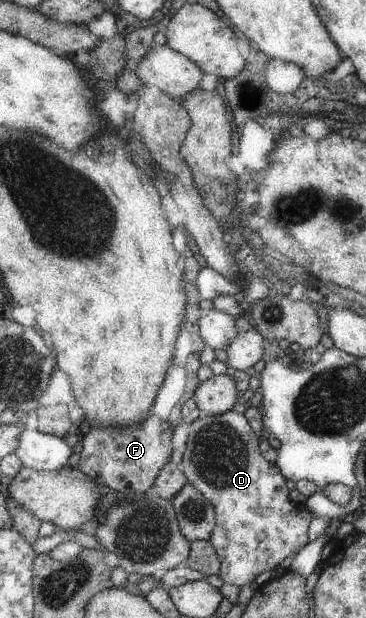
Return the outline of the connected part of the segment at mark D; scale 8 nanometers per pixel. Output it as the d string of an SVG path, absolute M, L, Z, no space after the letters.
M229 411L220 415L201 415L189 427L190 438L180 464L183 472L203 496L213 504L217 526L211 536L222 562L219 576L223 582L238 587L253 582L259 574L281 566L287 558L295 556L310 542L309 528L316 517L304 504L295 504L289 498L287 478L277 463L263 458L259 450L259 438L250 419L244 414Z

